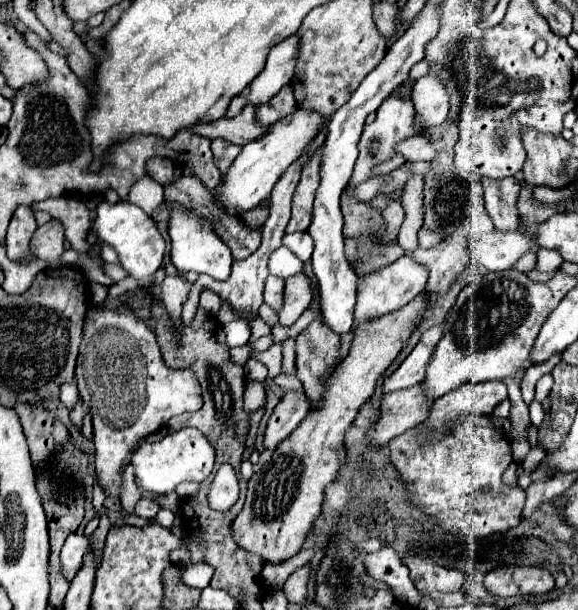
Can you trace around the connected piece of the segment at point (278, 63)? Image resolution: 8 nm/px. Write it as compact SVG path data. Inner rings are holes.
M299 34L289 36L271 48L263 72L251 82L251 104L263 104L275 96L295 74L295 64L299 58Z

